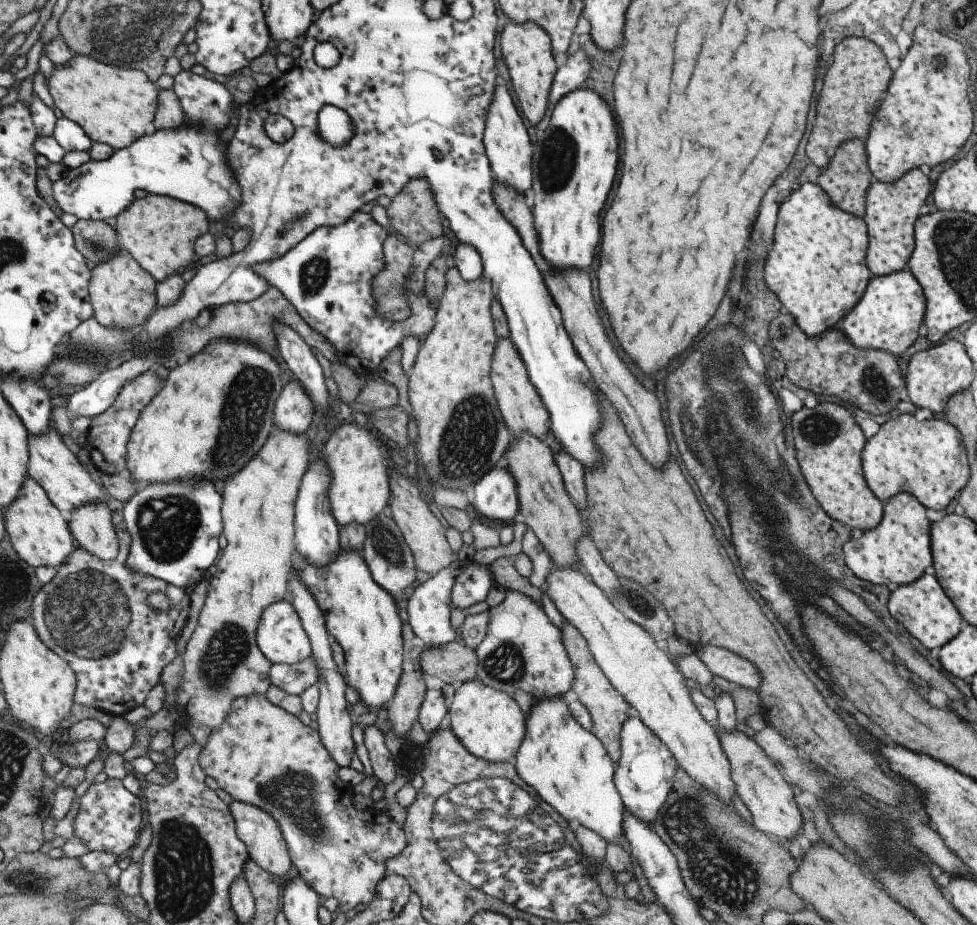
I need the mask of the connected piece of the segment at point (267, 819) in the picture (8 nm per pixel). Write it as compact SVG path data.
M236 800L230 804L229 810L235 821L237 836L247 847L249 858L254 860L258 866L272 877L278 876L278 878L287 878L286 880L288 880L294 871L294 867L276 820L264 810Z

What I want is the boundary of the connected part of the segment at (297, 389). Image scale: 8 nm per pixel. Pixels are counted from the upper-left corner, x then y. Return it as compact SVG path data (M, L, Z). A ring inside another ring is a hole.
M295 380L283 386L276 410L274 424L284 433L305 434L313 420L314 410L303 387Z

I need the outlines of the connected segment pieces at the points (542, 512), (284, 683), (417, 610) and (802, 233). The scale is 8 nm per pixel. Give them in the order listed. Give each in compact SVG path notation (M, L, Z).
M523 431L516 438L512 437L512 440L512 446L507 448L505 454L508 461L507 472L516 484L519 518L534 532L550 554L556 568L576 569L575 545L584 534L581 526L584 520L566 493L563 477L554 456L545 442L527 431Z
M312 658L302 663L286 665L277 663L269 671L271 685L283 689L290 695L302 695L307 687L317 685L319 673Z
M457 561L449 565L447 568L440 570L436 575L433 575L428 581L424 582L414 590L410 599L404 602L403 614L416 635L416 641L423 648L430 649L431 647L444 647L450 642L459 640L457 631L452 628L450 623L450 602L451 591L455 584L455 577L461 571L464 562Z
M805 183L780 204L773 240L763 266L768 289L788 309L804 335L818 337L826 330L837 328L840 320L862 299L872 278L865 260L869 241L863 218L837 208L818 184Z

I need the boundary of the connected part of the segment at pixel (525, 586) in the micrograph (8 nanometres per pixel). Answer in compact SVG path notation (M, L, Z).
M506 557L494 561L490 566L495 582L508 591L520 591L535 604L541 606L542 590L531 586L527 578L523 578L515 570L514 558Z

